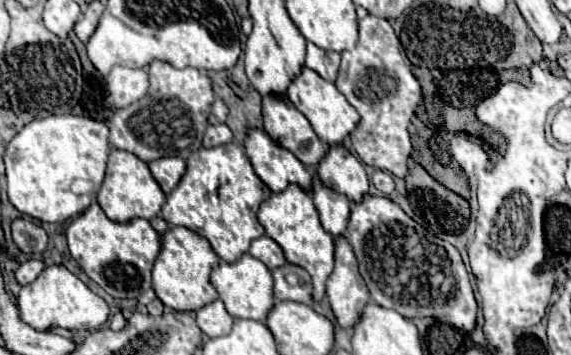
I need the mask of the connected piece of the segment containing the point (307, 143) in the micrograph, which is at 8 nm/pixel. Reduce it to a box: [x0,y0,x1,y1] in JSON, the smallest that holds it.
[263,94,327,168]

